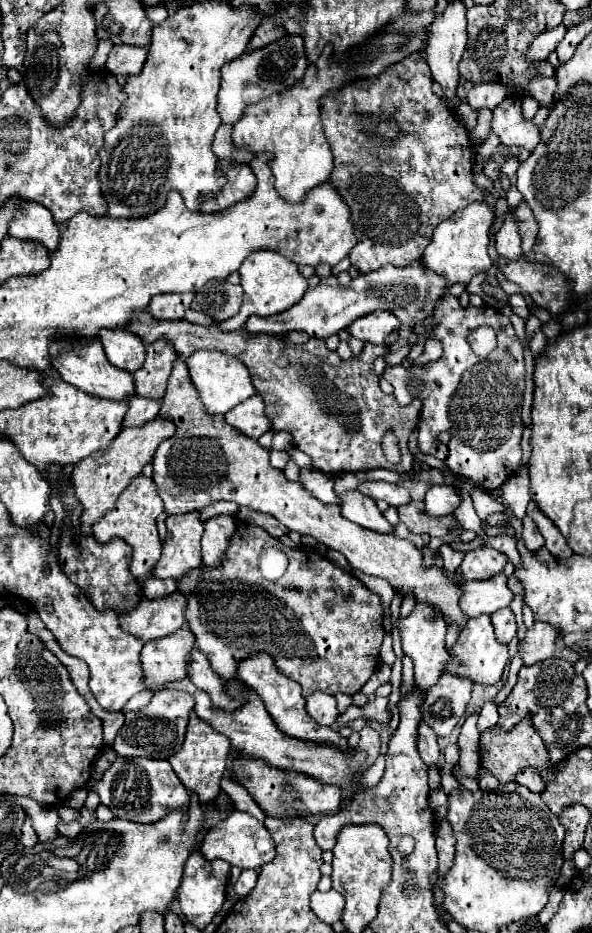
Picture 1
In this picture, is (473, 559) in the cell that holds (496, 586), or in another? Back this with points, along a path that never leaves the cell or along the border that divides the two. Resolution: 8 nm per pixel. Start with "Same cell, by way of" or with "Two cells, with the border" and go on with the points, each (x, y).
Two cells, with the border (466, 580), (484, 581), (487, 579), (491, 579), (491, 577), (494, 577), (495, 575), (498, 575), (499, 573), (503, 572)

